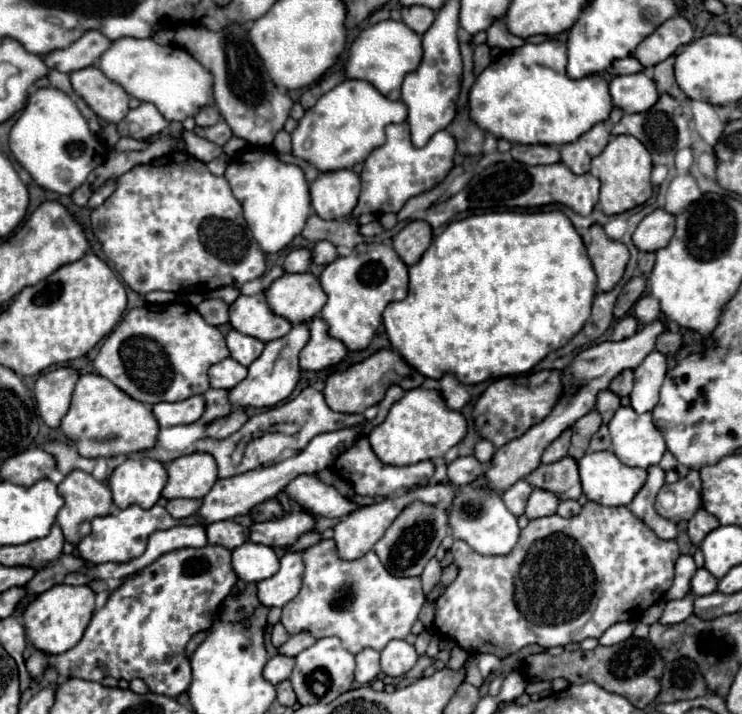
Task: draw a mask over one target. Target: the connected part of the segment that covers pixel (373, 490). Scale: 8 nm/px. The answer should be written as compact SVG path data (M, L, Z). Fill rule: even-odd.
M361 436L355 440L355 444L345 450L333 464L333 468L347 480L353 484L355 492L359 496L369 496L369 498L375 498L375 496L391 496L395 494L397 490L401 488L413 488L417 486L417 482L421 478L429 478L435 470L433 462L427 460L427 462L417 462L417 464L411 464L411 466L389 466L389 464L383 464L377 454L373 452L367 436Z

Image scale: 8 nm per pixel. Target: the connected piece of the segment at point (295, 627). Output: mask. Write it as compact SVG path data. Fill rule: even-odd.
M321 540L303 550L303 586L299 594L283 606L281 624L289 636L307 632L313 638L337 636L343 648L359 654L365 648L381 652L389 640L405 640L425 602L419 578L399 578L389 574L375 552L357 560L341 560L333 540Z

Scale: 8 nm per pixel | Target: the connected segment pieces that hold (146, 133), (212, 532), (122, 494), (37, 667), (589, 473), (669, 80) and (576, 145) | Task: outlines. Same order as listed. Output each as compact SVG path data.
M141 102L139 108L131 110L121 122L119 132L121 136L131 136L135 140L147 140L157 134L161 134L169 122L159 114L159 110L153 104Z
M225 520L225 522L217 522L217 524L209 524L207 538L209 538L209 544L217 544L227 550L233 550L233 548L241 546L243 542L247 542L247 528L239 526L233 520Z
M127 458L109 478L113 502L119 508L129 508L133 504L141 508L155 506L165 484L167 470L153 458Z
M35 650L29 656L29 660L27 660L27 670L29 670L29 674L33 678L37 678L39 674L43 674L47 670L47 666L49 666L49 658L47 658L45 652L39 652L39 650Z
M609 450L587 452L577 464L581 474L583 494L587 496L587 500L603 506L627 506L633 500L633 496L641 490L641 484L645 484L645 470L621 464L621 460L617 460L617 456Z
M669 56L667 60L663 60L661 64L657 64L653 68L653 80L657 84L657 88L661 92L669 92L675 98L683 98L681 88L675 82L675 74L673 74L673 64L675 64L675 56Z
M595 124L577 142L563 144L559 148L561 162L567 164L569 170L575 172L575 174L587 174L591 160L603 152L607 142L609 142L609 134L607 134L605 126L603 124Z

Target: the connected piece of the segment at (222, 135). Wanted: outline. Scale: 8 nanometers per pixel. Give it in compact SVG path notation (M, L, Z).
M221 120L221 124L215 124L213 128L195 128L195 134L217 146L223 146L227 140L233 138L233 132L225 120Z

